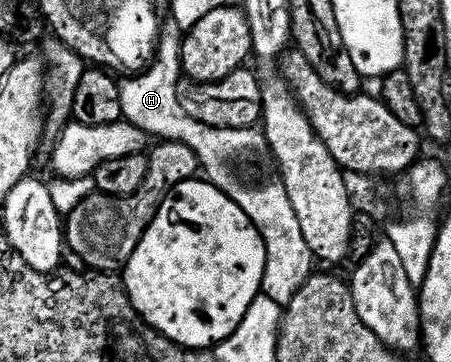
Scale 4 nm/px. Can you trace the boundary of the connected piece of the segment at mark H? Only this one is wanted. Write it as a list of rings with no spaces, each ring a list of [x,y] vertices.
[[[168,16],[163,19],[159,27],[155,55],[148,68],[119,83],[122,115],[147,135],[154,134],[160,140],[182,141],[185,146],[192,148],[193,154],[198,158],[199,167],[204,168],[205,181],[223,190],[236,204],[240,204],[240,208],[244,208],[248,220],[252,220],[266,245],[261,293],[272,296],[278,306],[285,307],[286,303],[292,300],[296,288],[300,288],[300,284],[304,284],[304,280],[308,280],[308,276],[315,269],[314,253],[310,251],[308,244],[304,244],[304,236],[300,233],[300,220],[296,220],[296,212],[288,200],[281,180],[253,186],[252,183],[245,182],[234,167],[234,162],[238,162],[240,169],[246,170],[249,166],[262,166],[271,161],[266,137],[261,129],[216,128],[193,120],[192,116],[188,116],[184,108],[181,108],[177,86],[182,76],[180,46],[183,35],[183,29],[176,24],[174,18]]]

